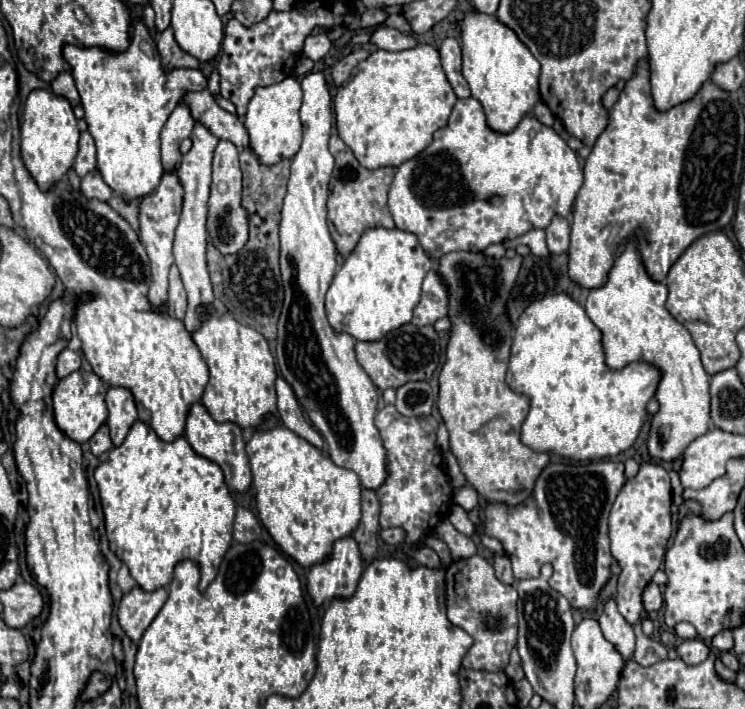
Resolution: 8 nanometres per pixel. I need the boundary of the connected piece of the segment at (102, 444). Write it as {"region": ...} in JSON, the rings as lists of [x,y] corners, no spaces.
{"region":[[[102,425],[96,431],[96,435],[90,439],[90,451],[92,451],[92,455],[100,457],[102,453],[106,453],[110,449],[112,449],[112,441],[110,441],[110,435],[108,435],[108,427]]]}

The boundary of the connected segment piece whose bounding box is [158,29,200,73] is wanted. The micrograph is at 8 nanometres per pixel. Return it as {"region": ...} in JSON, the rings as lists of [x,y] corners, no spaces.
{"region":[[[166,29],[160,37],[158,37],[158,51],[162,57],[162,67],[166,73],[174,71],[174,69],[198,69],[200,63],[196,57],[184,53],[178,43],[174,41],[174,33],[172,29]]]}

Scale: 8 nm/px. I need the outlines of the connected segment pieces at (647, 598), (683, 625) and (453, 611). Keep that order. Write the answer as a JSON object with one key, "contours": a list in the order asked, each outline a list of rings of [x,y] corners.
{"contours":[[[[648,583],[646,589],[644,589],[644,607],[646,611],[658,611],[660,605],[662,605],[662,593],[660,593],[660,587],[656,583]]],[[[680,622],[674,627],[674,632],[676,636],[681,639],[694,639],[697,637],[697,631],[692,627],[692,624],[688,622]]],[[[480,555],[452,561],[446,567],[446,607],[448,621],[464,629],[472,639],[472,647],[464,655],[462,667],[474,671],[504,671],[510,661],[510,651],[516,647],[518,637],[518,593],[512,585],[504,585],[496,579],[494,567]]]]}

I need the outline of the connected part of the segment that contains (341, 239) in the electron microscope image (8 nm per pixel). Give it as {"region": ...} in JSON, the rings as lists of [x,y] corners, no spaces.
{"region":[[[336,133],[330,137],[330,153],[334,155],[336,165],[330,179],[330,195],[328,195],[328,229],[336,243],[338,253],[342,257],[348,257],[348,253],[356,249],[356,241],[360,241],[360,233],[364,233],[364,229],[374,227],[394,229],[394,221],[386,205],[386,195],[394,179],[394,169],[382,167],[370,171],[362,167],[352,155],[350,147],[346,147]]]}

